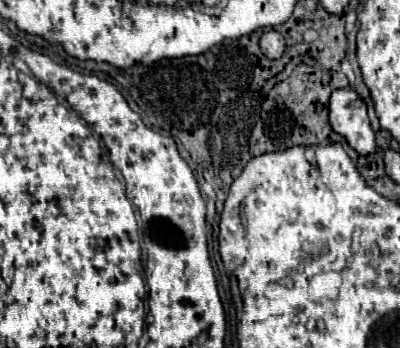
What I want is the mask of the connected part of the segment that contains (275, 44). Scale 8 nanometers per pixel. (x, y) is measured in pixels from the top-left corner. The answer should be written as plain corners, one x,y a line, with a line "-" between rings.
266,30
260,38
260,48
262,48
264,56
268,56
270,60
276,60
284,54
284,48
286,48
284,36
276,30

